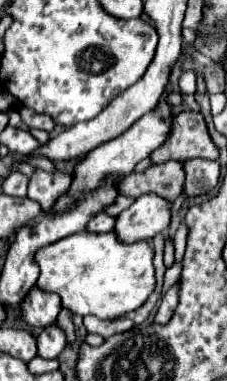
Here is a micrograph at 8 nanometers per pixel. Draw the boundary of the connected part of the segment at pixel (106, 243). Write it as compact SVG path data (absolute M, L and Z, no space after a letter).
M81 231L41 247L35 255L41 269L37 287L57 293L61 305L73 315L95 315L99 319L115 319L141 307L155 289L153 247L147 241L121 243L115 233Z

